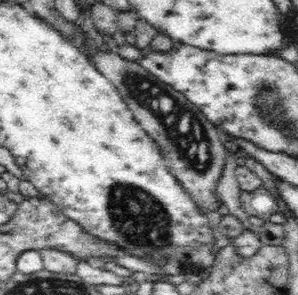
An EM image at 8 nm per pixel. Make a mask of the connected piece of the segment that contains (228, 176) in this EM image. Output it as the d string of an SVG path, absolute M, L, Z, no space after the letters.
M231 147L229 151L229 156L226 159L225 168L222 169L222 176L219 178L219 182L217 182L217 192L216 195L218 196L218 200L227 206L229 210L229 214L233 215L235 218L239 219L241 223L243 223L244 230L247 231L253 231L253 233L257 232L257 225L253 225L249 218L250 216L244 211L242 208L242 202L240 199L240 185L238 184L237 178L236 178L236 171L238 170L237 163L235 162L237 159L237 152Z

